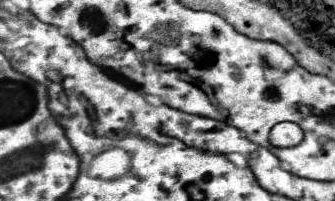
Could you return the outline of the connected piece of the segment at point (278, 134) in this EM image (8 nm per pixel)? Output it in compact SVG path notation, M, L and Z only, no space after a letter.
M282 121L272 127L270 143L274 147L294 147L302 141L302 137L304 137L304 133L302 133L300 125L290 123L290 121Z

